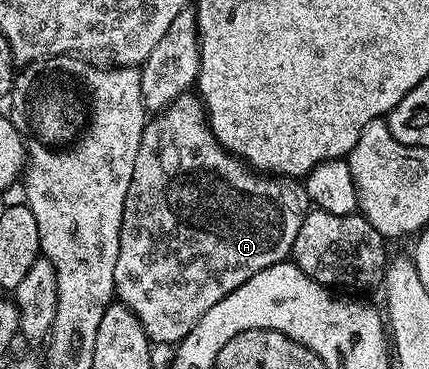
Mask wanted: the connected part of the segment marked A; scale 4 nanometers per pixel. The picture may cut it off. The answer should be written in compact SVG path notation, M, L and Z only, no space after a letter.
M197 95L177 96L171 104L161 112L151 115L146 122L146 129L140 142L140 154L136 154L136 167L132 170L132 186L128 186L128 198L124 198L124 218L120 226L120 254L116 254L116 278L114 279L114 295L117 303L128 306L136 318L140 318L140 326L144 326L147 338L155 345L170 344L176 346L232 290L244 286L252 274L260 274L273 264L281 264L291 255L296 234L300 234L300 222L304 222L312 203L306 193L305 186L294 178L279 178L269 174L259 174L245 160L233 156L223 148L222 143L214 136L205 104Z

